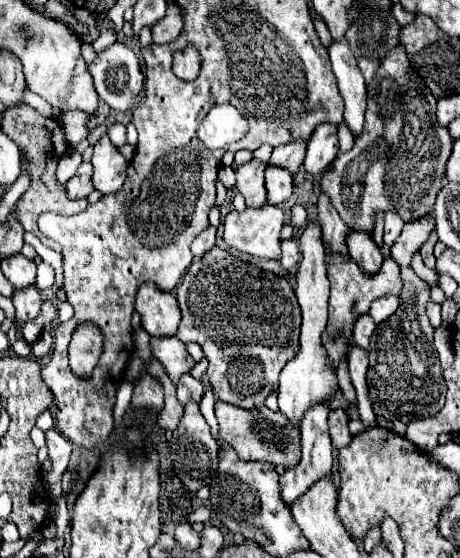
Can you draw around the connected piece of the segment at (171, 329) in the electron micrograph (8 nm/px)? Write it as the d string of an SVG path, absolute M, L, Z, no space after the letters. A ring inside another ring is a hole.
M142 283L142 287L138 287L134 307L142 317L142 327L150 335L176 335L180 311L172 293L158 289L154 283Z

